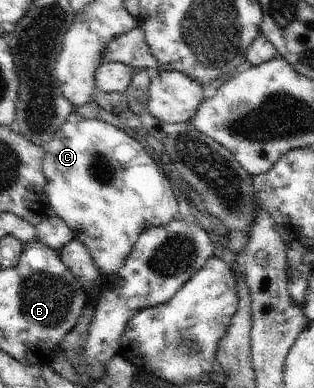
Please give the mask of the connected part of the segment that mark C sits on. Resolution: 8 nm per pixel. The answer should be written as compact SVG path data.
M97 119L78 123L67 121L54 132L54 138L45 146L43 172L46 176L48 204L70 229L74 237L88 248L96 268L103 276L118 272L124 260L130 255L136 240L150 226L166 226L179 217L179 204L170 180L161 166L150 159L144 148L118 128Z

